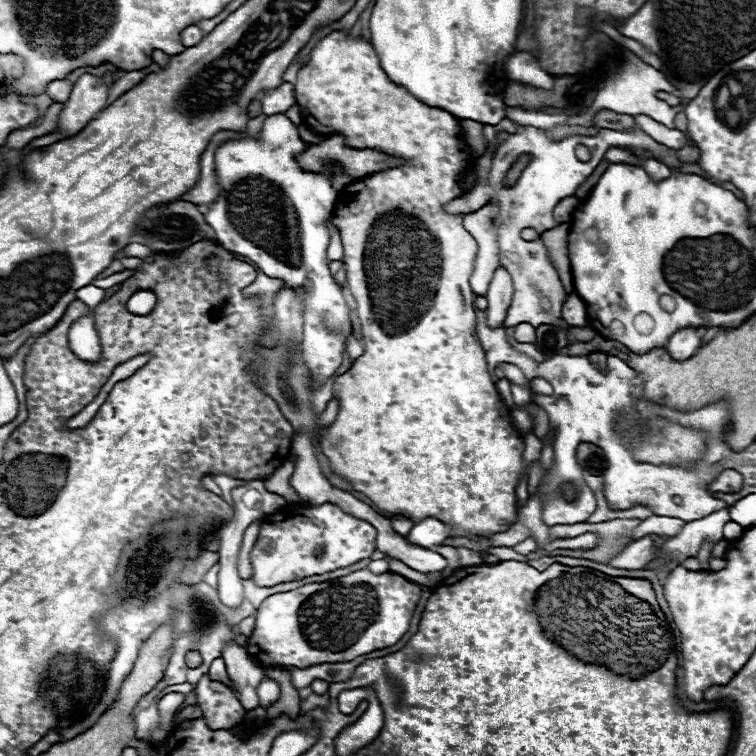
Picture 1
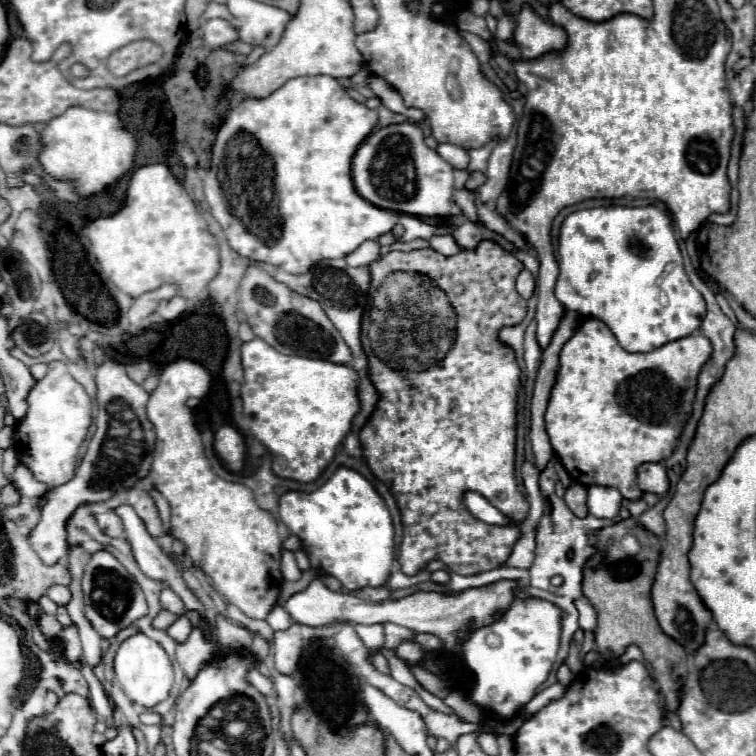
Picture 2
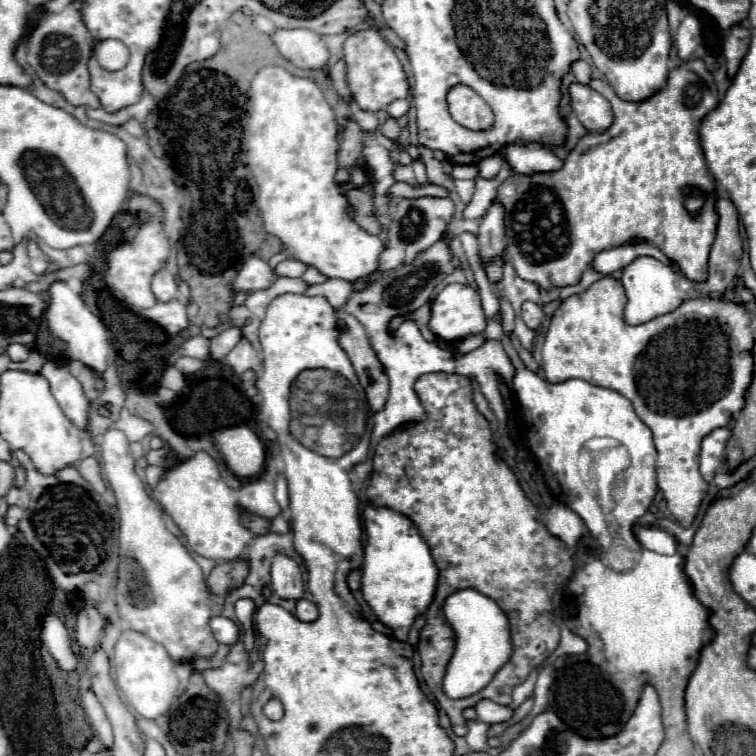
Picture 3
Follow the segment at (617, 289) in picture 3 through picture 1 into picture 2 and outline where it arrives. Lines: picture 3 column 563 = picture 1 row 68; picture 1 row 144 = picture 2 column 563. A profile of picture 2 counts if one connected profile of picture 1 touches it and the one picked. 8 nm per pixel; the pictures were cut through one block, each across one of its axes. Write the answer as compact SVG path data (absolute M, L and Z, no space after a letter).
M586 318L562 348L560 376L552 388L550 404L546 410L546 430L550 444L570 478L584 486L598 484L618 488L620 494L628 500L640 498L642 492L636 484L636 468L644 462L660 462L674 452L676 440L692 410L698 372L710 358L710 352L710 340L694 332L652 352L630 354L618 344L602 320Z

